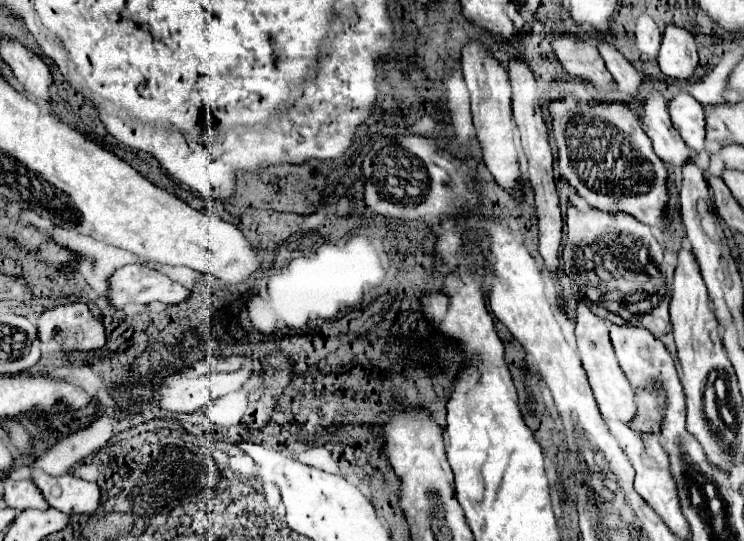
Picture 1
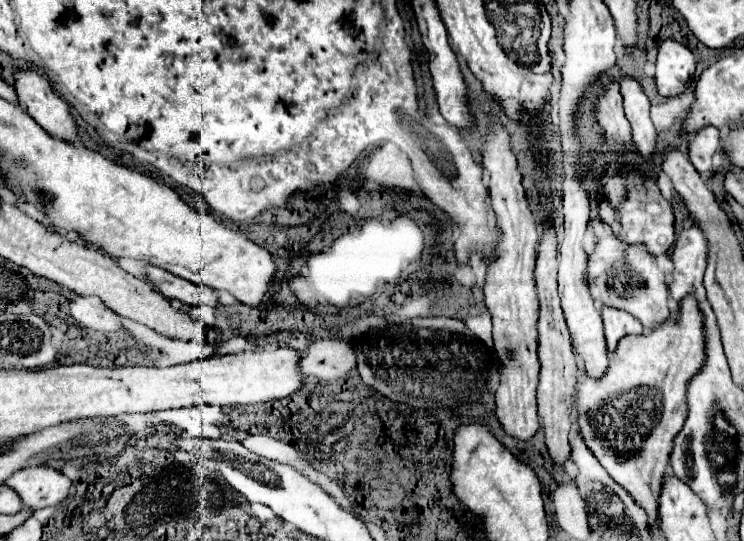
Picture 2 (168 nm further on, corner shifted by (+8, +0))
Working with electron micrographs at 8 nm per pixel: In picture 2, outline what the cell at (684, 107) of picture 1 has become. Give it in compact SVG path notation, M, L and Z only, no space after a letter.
M706 126L698 134L688 136L688 142L690 142L688 160L694 164L694 168L700 174L712 172L712 156L722 150L718 130L714 126Z

